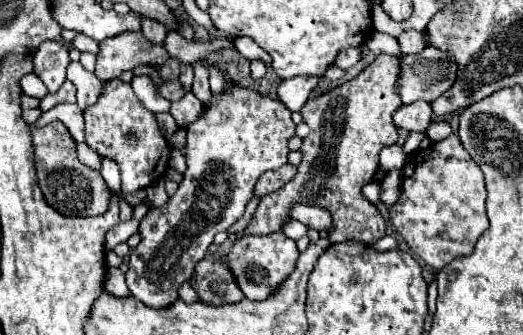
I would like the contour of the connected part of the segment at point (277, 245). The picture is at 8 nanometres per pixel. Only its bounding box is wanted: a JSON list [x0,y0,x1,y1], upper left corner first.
[224,232,300,300]

